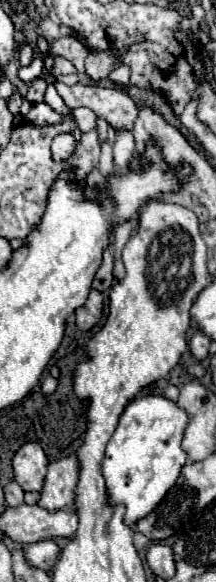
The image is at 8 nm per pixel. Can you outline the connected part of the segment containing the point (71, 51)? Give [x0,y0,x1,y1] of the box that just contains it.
[51,37,97,86]

